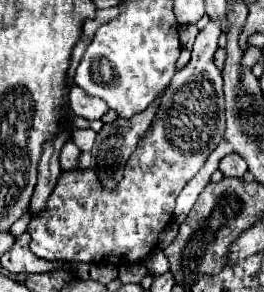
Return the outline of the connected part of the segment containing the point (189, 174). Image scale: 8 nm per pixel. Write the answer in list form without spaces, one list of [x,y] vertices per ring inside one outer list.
[[[210,20],[206,28],[200,30],[191,50],[189,63],[174,74],[170,88],[166,88],[160,108],[154,116],[156,120],[150,124],[146,136],[138,142],[138,148],[126,162],[124,178],[118,182],[118,188],[102,188],[102,182],[94,176],[92,168],[60,172],[58,184],[54,186],[46,208],[42,208],[42,212],[38,212],[38,216],[34,216],[28,224],[28,234],[32,236],[30,250],[36,256],[60,262],[78,260],[98,264],[124,264],[142,262],[152,254],[152,250],[156,250],[158,234],[172,220],[176,196],[186,186],[186,182],[198,174],[198,170],[206,164],[208,154],[220,144],[224,136],[223,79],[214,64],[220,34],[222,30],[218,28],[218,20]]]

